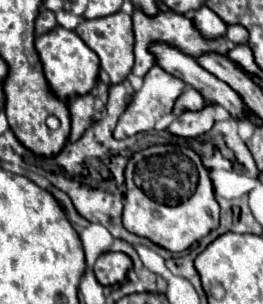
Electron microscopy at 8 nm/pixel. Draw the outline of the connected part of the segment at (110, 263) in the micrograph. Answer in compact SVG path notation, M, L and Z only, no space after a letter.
M106 252L98 256L94 274L102 286L114 286L124 282L126 272L132 268L132 260L124 252Z

